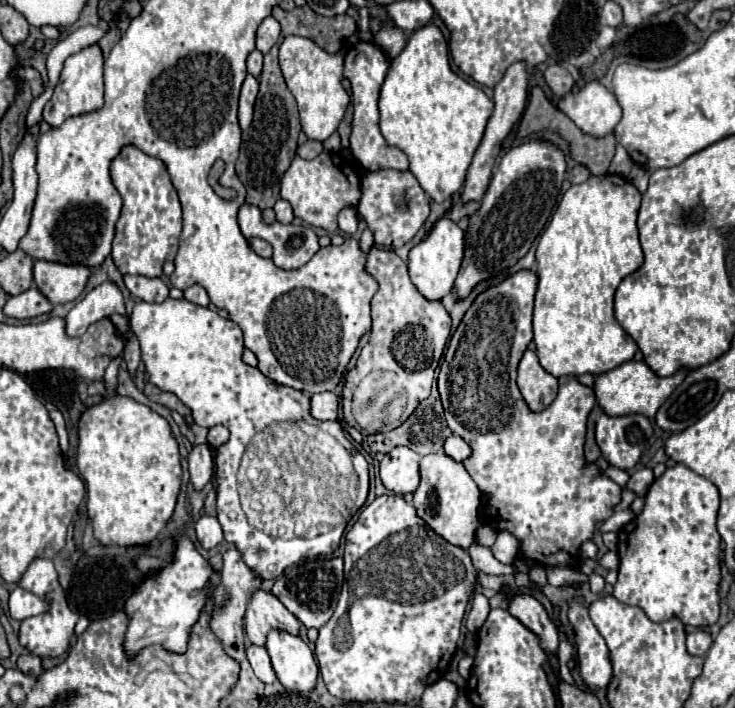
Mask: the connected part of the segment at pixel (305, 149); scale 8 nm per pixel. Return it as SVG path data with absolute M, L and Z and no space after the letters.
M306 141L304 145L298 147L298 155L302 159L316 159L324 151L324 145L320 141Z

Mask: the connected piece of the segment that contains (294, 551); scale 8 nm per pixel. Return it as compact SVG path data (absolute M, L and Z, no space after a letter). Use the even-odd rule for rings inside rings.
M168 297L164 303L138 301L130 315L130 325L136 339L140 341L142 361L146 365L146 373L150 375L150 383L160 387L162 391L174 393L186 407L190 407L196 425L208 429L214 425L224 425L230 431L228 443L224 443L214 451L216 483L218 483L216 511L218 521L224 529L224 539L236 545L246 555L244 561L252 569L256 569L262 575L262 579L276 579L286 567L298 563L304 557L330 555L332 551L336 551L344 527L336 527L332 533L318 535L314 539L288 539L288 541L270 537L252 527L240 507L236 473L246 445L258 431L262 431L274 421L306 421L332 433L354 455L352 459L354 469L356 475L360 477L356 509L360 509L368 495L368 463L364 455L354 451L354 445L344 437L340 425L334 423L328 427L326 423L316 421L310 415L310 395L296 391L292 387L284 387L262 375L256 367L246 365L242 361L244 343L240 337L240 327L230 319L222 319L208 307L200 307L186 299L172 297ZM258 551L264 551L266 557L256 557Z

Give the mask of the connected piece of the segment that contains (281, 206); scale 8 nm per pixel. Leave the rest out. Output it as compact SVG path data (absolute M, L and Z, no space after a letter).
M278 199L276 205L274 205L274 211L276 211L276 219L278 219L280 223L292 223L294 215L292 215L292 207L290 207L288 201Z

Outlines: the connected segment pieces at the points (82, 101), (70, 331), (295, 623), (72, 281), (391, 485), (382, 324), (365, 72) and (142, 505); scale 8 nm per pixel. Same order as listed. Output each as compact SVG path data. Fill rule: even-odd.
M96 45L82 49L76 55L70 55L64 63L62 75L58 85L54 87L52 99L44 107L44 121L50 127L60 127L68 117L84 115L88 111L96 111L104 103L104 69L102 69L104 57Z
M102 283L96 289L92 289L82 301L78 301L72 311L66 315L66 335L68 337L80 337L86 333L90 323L100 321L102 317L110 317L112 313L118 313L126 309L120 289L114 283Z
M258 589L248 603L244 629L254 645L264 647L266 637L272 629L286 631L290 635L300 635L300 621L272 593Z
M38 259L34 263L34 281L38 289L54 303L70 303L84 291L92 269L86 265L64 265Z
M394 447L386 453L380 463L380 479L384 487L398 495L414 493L420 483L418 461L420 455L408 447Z
M370 249L366 271L380 285L378 293L372 297L372 319L374 319L372 337L370 337L368 345L362 347L356 369L346 373L346 381L344 381L344 389L342 389L344 419L346 419L348 425L356 427L362 433L366 429L362 429L356 423L356 419L350 411L352 395L356 391L358 383L370 371L376 371L376 369L388 369L388 371L396 373L396 377L402 381L402 395L406 399L402 415L392 423L392 429L398 427L400 423L404 423L410 417L410 413L416 409L416 405L430 395L434 371L438 367L438 359L442 357L447 346L450 327L452 327L452 319L446 313L446 309L442 307L442 303L428 303L428 299L424 299L420 295L420 291L414 287L414 283L408 277L406 263L394 251L390 251L390 249Z
M358 43L346 55L344 77L352 85L352 105L354 105L354 121L350 135L350 151L362 163L366 171L378 171L384 167L392 169L408 169L408 157L398 147L390 147L380 129L378 129L378 93L390 69L390 59L382 53L382 49L374 43Z
M114 395L98 405L88 407L78 423L78 453L76 465L86 483L86 507L88 517L94 527L94 537L110 545L150 545L166 523L174 515L176 497L182 483L182 467L178 457L178 443L172 437L170 425L158 413L150 411L146 405L136 403L132 397Z

